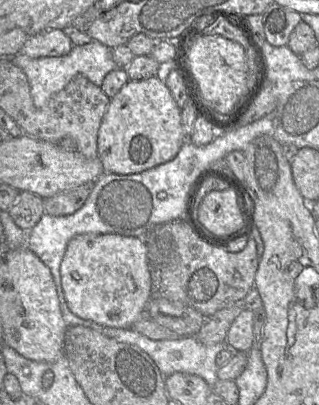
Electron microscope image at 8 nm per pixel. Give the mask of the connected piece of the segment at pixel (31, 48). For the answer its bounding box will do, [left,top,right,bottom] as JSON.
[18,29,72,58]

